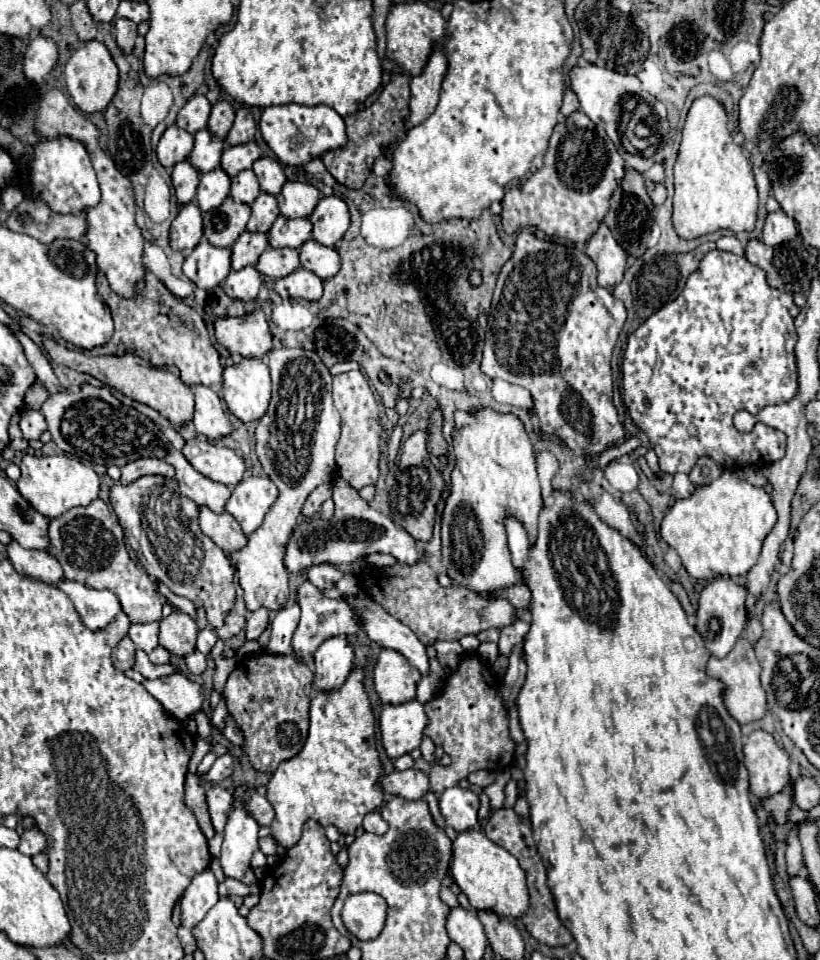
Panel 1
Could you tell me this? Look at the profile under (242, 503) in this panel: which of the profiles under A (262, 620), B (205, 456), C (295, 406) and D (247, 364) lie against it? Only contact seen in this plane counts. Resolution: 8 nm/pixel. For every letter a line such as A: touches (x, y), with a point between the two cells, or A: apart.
A: apart
B: touches (240, 480)
C: touches (271, 505)
D: apart

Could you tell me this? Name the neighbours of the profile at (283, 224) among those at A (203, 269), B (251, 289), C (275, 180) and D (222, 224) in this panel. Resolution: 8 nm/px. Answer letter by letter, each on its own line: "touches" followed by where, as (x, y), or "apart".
A: apart
B: apart
C: apart
D: apart

